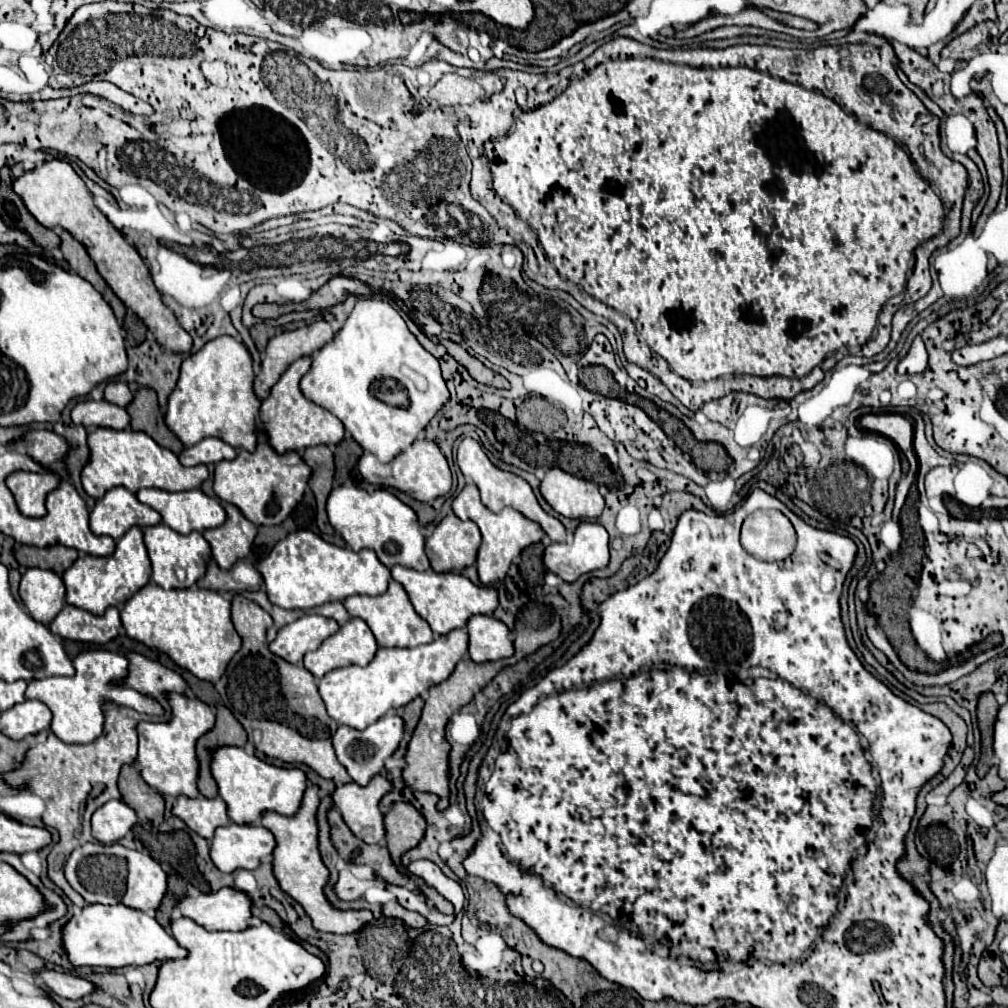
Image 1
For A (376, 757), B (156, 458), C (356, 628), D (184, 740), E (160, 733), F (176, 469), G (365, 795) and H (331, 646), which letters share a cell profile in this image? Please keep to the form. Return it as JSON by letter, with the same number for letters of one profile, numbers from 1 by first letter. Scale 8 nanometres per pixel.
{"A":1,"B":2,"C":3,"D":4,"E":4,"F":2,"G":5,"H":3}

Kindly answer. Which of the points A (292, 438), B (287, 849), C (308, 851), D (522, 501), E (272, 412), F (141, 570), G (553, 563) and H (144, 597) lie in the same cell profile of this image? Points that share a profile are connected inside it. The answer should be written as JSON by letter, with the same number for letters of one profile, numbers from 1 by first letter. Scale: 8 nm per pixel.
{"A":1,"B":2,"C":2,"D":3,"E":1,"F":4,"G":5,"H":6}

